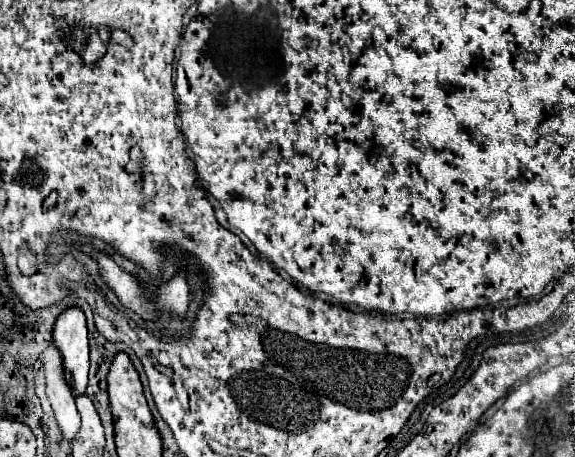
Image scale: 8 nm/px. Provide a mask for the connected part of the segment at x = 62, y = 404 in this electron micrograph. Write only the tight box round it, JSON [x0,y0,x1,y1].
[42,343,80,441]

